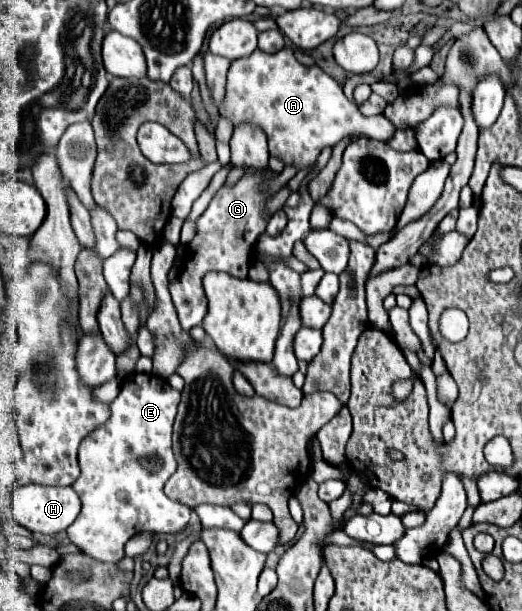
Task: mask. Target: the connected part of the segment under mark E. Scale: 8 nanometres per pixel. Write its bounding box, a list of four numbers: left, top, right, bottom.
[66,373,246,563]

